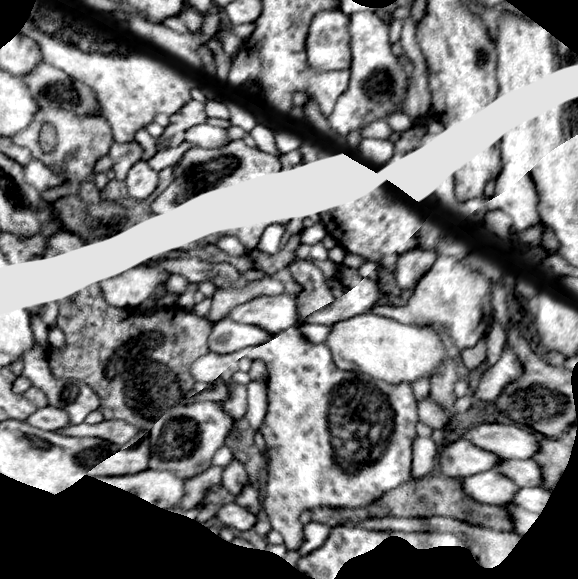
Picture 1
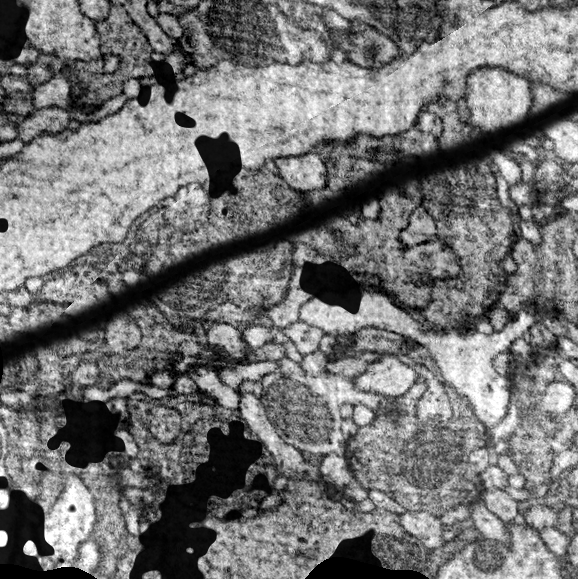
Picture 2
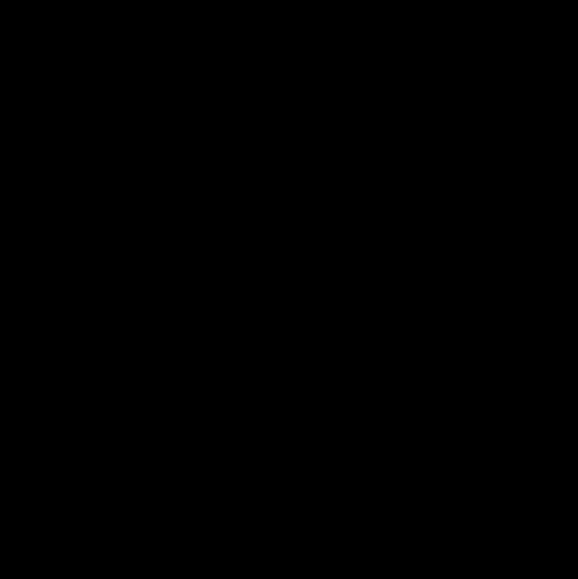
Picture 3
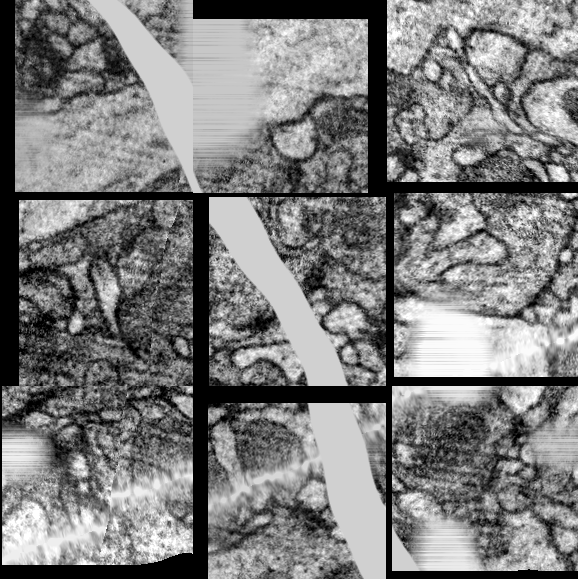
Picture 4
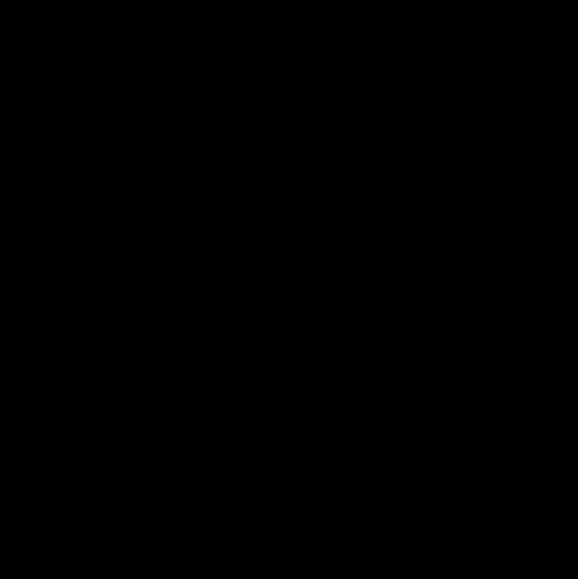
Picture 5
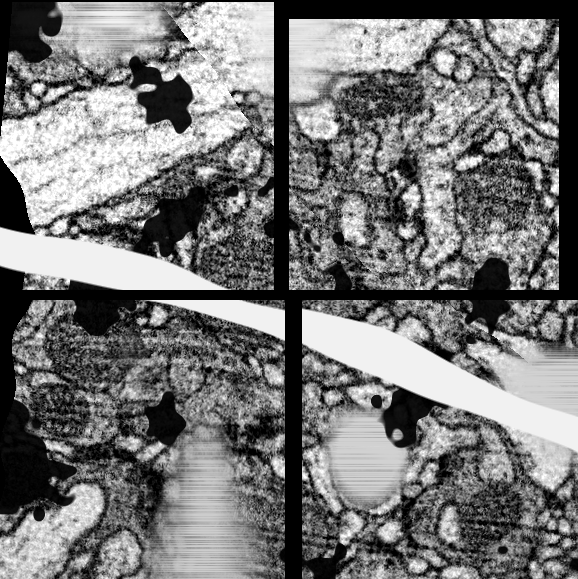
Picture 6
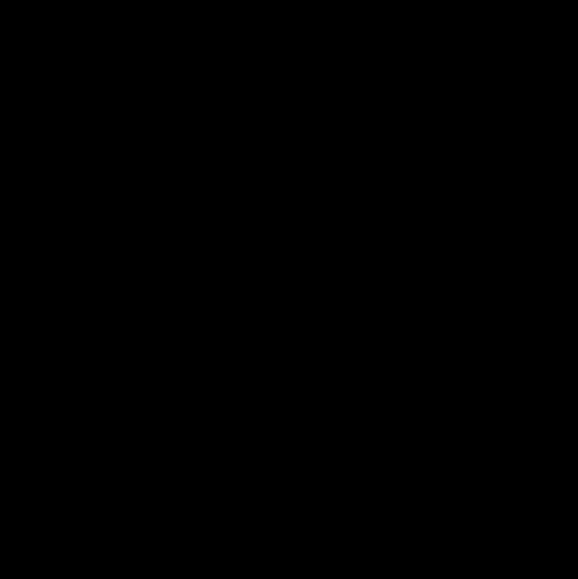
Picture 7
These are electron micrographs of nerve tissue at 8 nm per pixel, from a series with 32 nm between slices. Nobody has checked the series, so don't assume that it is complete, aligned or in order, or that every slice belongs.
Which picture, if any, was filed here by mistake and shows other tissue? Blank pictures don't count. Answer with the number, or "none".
1

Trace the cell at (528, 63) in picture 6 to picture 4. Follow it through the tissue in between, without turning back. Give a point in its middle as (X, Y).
(501, 92)

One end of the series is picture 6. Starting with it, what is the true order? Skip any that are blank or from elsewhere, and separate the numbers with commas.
6, 4, 2

